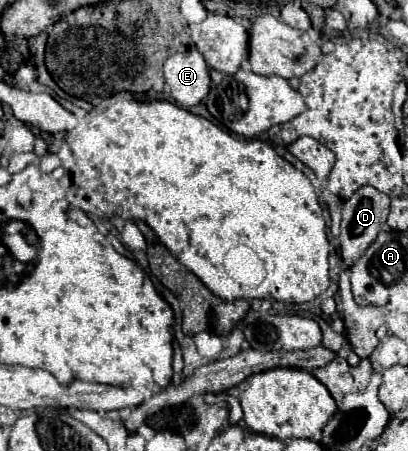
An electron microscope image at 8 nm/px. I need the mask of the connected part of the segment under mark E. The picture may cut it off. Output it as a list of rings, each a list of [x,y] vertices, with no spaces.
[[[194,47],[168,57],[164,63],[164,77],[170,95],[184,107],[202,101],[210,89],[208,65]]]

